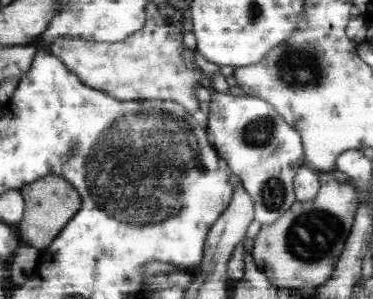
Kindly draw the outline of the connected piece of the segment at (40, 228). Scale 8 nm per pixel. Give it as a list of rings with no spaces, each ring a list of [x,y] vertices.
[[[49,175],[40,181],[27,185],[22,189],[27,201],[24,219],[20,222],[18,233],[25,244],[37,248],[40,252],[49,248],[55,239],[63,232],[75,213],[80,209],[80,194],[69,180],[57,175]]]

